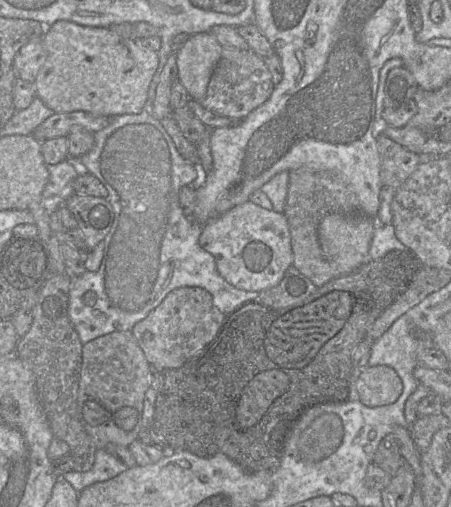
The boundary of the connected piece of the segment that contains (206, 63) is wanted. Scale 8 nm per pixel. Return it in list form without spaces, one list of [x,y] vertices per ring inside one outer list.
[[[210,32],[191,35],[176,52],[178,80],[191,99],[204,98],[221,54],[222,46]]]

